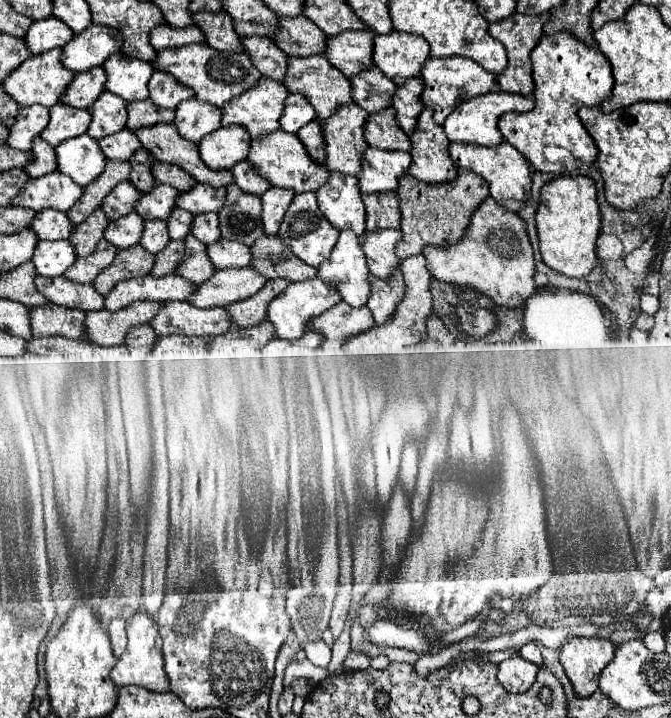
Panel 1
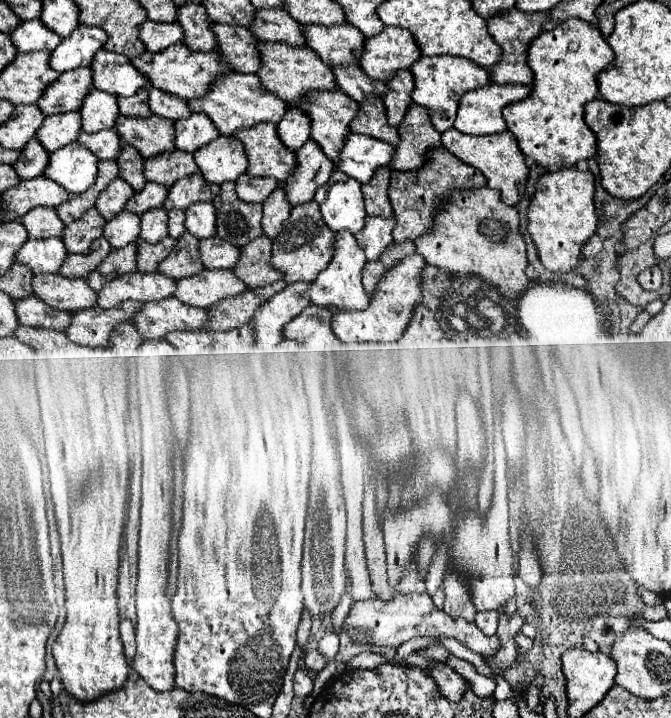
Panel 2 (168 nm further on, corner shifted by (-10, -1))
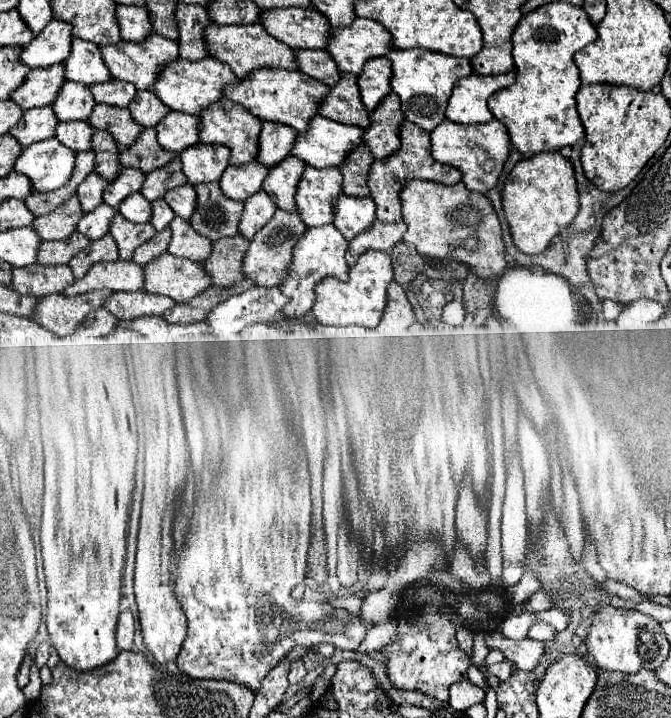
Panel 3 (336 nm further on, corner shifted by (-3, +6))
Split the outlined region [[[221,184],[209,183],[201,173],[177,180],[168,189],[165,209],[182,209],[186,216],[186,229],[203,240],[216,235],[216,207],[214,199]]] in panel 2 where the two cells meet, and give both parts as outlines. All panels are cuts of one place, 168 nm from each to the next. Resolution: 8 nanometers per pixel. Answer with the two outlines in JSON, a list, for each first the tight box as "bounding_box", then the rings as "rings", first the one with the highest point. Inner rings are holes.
[{"bounding_box":[165,173,221,210],"rings":[[[201,173],[177,180],[168,189],[165,209],[187,210],[197,202],[213,202],[220,193],[221,184],[209,183]]]},{"bounding_box":[185,202,216,240],"rings":[[[197,202],[185,210],[186,229],[203,240],[216,235],[216,207],[213,202]]]}]

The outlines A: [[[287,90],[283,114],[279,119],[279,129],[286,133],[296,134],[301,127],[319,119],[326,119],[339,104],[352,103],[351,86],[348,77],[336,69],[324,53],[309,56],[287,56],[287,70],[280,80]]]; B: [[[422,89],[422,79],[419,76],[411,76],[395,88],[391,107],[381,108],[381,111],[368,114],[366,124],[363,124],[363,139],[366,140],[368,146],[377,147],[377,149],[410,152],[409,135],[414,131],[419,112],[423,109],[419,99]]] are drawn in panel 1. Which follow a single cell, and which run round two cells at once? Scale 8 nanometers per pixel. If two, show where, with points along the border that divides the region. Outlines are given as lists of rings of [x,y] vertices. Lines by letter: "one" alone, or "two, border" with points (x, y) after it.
A: two, border (287, 94), (301, 94), (310, 103), (317, 115)
B: two, border (391, 106), (394, 110), (396, 125), (408, 136)

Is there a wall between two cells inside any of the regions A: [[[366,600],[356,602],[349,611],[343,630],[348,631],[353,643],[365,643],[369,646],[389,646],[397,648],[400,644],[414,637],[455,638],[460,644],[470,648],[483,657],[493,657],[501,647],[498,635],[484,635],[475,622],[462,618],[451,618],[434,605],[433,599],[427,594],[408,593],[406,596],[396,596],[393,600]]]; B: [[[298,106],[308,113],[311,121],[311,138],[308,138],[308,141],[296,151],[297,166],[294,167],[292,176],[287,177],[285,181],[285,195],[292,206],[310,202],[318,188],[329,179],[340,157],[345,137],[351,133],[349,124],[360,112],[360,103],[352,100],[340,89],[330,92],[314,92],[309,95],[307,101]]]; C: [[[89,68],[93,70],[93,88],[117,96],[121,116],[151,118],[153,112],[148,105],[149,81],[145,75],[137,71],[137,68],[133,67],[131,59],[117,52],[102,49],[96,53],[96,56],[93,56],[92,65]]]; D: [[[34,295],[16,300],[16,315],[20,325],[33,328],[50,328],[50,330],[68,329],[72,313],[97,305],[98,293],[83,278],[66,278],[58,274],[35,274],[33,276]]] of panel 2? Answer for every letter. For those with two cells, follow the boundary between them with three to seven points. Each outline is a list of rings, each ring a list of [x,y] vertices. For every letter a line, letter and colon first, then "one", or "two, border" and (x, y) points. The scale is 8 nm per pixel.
A: one
B: two, border (311, 136), (320, 149), (335, 162)
C: two, border (147, 88), (138, 89), (128, 96), (117, 97)
D: two, border (34, 295), (37, 295), (57, 309), (63, 309), (71, 313)

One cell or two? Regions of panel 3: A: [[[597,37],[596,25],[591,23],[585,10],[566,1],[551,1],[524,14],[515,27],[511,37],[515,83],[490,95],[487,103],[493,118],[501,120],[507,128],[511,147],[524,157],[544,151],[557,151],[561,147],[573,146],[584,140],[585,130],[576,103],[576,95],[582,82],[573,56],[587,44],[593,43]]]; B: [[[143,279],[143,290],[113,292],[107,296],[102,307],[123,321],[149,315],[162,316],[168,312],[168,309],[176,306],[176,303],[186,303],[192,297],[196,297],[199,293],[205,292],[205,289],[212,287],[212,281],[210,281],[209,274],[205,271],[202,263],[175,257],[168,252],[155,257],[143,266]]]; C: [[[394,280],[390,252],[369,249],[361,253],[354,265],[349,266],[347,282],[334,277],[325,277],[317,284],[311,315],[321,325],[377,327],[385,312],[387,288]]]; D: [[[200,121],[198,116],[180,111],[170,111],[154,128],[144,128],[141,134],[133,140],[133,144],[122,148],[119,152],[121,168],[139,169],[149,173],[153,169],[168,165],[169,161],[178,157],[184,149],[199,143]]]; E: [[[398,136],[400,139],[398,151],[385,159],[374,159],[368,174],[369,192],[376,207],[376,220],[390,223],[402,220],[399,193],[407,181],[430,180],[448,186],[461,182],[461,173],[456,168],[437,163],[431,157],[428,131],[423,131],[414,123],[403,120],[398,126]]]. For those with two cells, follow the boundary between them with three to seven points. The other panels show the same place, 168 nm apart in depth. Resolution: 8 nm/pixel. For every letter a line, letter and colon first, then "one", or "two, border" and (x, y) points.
A: one
B: two, border (143, 290), (169, 296), (176, 302)
C: one
D: two, border (154, 127), (156, 140), (160, 146), (177, 154)
E: one

